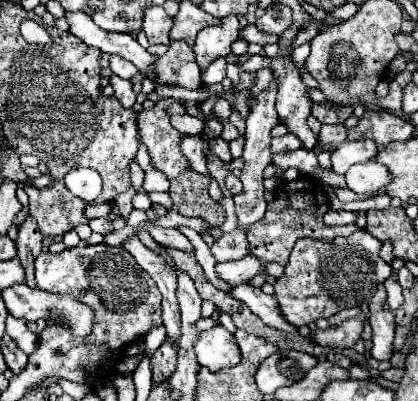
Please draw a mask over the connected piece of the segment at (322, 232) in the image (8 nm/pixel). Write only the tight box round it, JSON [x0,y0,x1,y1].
[248,178,358,266]

